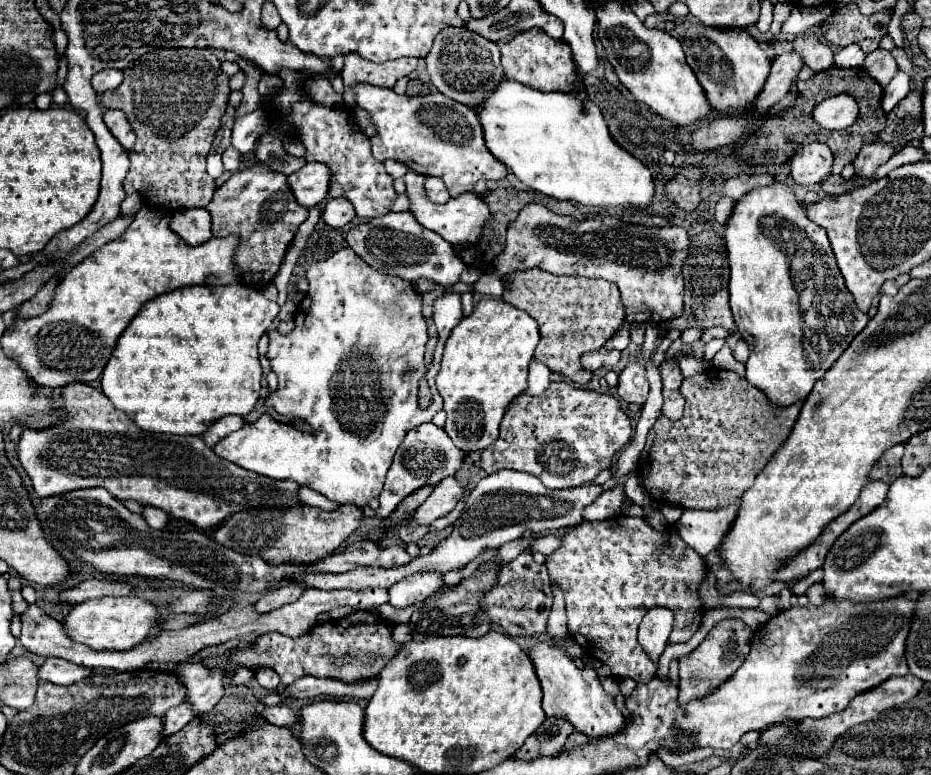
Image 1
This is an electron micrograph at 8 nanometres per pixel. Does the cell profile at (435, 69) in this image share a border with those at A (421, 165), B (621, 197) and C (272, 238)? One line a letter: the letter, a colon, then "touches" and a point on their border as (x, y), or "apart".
A: touches (452, 98)
B: touches (490, 92)
C: apart

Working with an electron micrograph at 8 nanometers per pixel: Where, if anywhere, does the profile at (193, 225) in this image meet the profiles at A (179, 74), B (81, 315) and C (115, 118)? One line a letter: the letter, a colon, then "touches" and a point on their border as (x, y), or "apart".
A: touches (189, 207)
B: touches (181, 239)
C: apart

